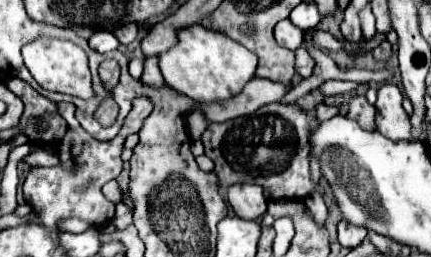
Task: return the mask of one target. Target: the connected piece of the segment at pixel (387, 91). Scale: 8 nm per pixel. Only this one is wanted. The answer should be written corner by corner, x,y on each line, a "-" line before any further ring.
382,84
376,100
376,128
390,140
410,140
410,120
406,110
402,108
402,92
396,84

